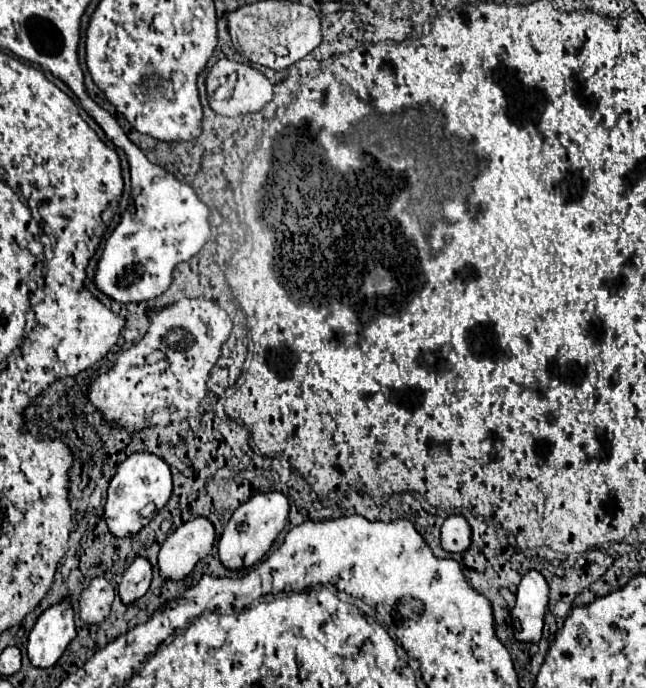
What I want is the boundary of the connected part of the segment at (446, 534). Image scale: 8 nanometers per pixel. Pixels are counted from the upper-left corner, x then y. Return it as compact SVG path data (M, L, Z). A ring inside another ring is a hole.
M463 515L447 517L441 527L441 545L451 553L463 553L471 545L471 525Z

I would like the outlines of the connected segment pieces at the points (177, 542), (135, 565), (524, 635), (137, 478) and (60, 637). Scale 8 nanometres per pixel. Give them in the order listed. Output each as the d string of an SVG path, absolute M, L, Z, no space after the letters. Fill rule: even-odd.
M195 517L177 527L159 551L159 571L165 579L183 579L213 547L215 529L205 517Z
M137 557L119 581L119 597L125 605L143 597L151 585L151 563L145 557Z
M537 571L525 573L525 577L519 583L517 603L513 607L513 617L521 625L521 629L515 633L517 641L537 643L541 639L547 601L549 601L549 585L545 577Z
M133 453L129 455L117 469L115 477L109 483L107 503L105 503L105 521L109 531L115 537L127 537L141 531L149 519L141 517L141 509L147 503L155 503L155 507L165 507L171 497L171 471L169 465L153 453Z
M69 597L45 609L29 633L27 655L35 667L51 667L77 635Z

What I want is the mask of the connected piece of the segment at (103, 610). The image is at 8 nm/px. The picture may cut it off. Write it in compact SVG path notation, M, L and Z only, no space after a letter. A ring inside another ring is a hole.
M95 577L89 587L81 593L81 601L79 601L79 617L87 623L87 625L95 625L101 623L103 619L107 619L109 611L111 611L111 603L115 599L115 589L113 585L105 579L105 577Z

